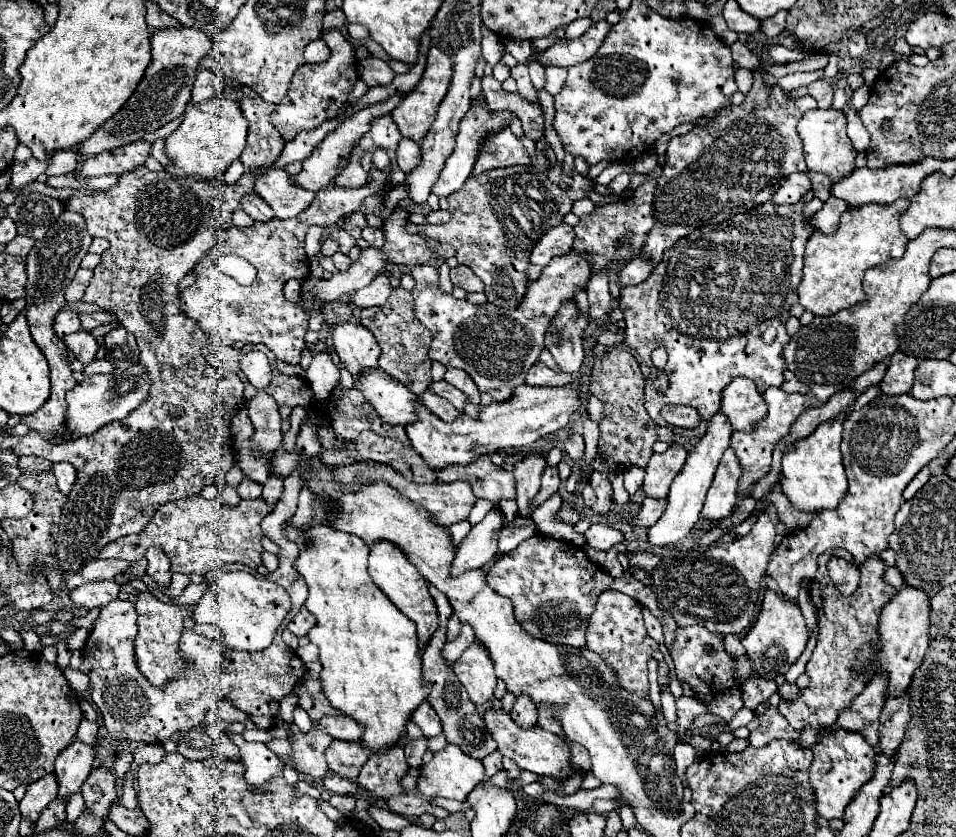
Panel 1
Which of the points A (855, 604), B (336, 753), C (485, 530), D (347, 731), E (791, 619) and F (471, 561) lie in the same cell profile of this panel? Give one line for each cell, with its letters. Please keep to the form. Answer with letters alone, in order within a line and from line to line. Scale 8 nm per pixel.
A
B
C F
D
E

